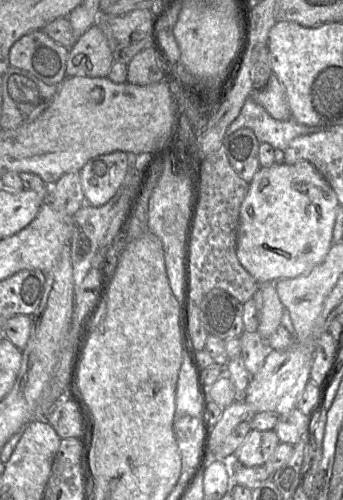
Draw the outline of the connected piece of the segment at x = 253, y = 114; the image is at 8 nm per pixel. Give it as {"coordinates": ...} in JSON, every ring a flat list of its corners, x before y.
{"coordinates":[[251,97,245,101,239,115,228,126,226,135,244,127,254,132,259,143,268,143,274,149,281,151,284,151,296,137,327,129,309,127,296,122,292,118,276,120]]}

